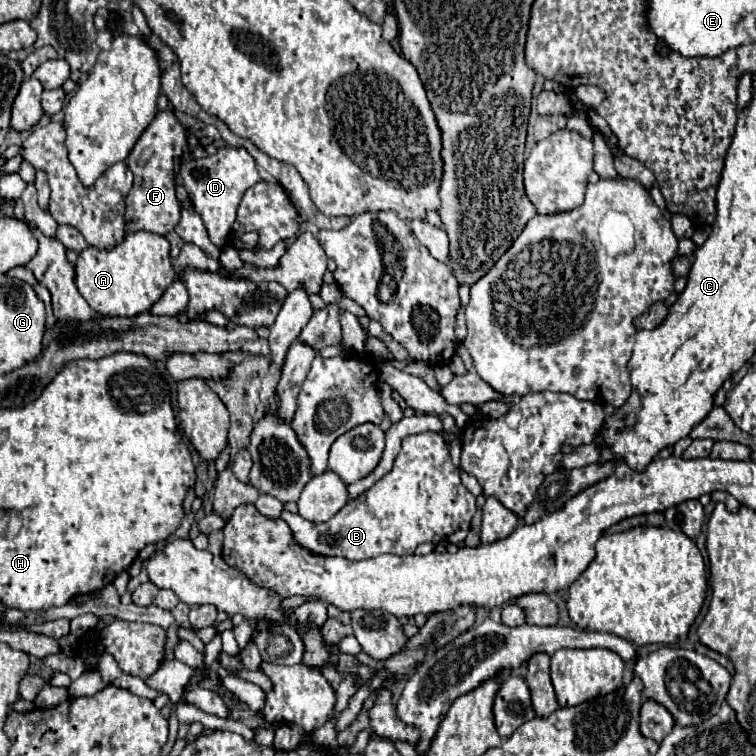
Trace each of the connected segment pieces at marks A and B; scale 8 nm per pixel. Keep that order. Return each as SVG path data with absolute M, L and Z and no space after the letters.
M132 232L112 250L88 246L76 262L76 288L100 316L136 316L148 312L174 280L168 252L168 240L152 232Z
M420 432L402 440L402 448L386 476L350 500L328 522L308 522L300 514L286 510L282 512L282 520L290 526L294 540L316 556L364 560L384 552L398 556L414 554L422 542L438 544L452 532L466 528L474 512L476 498L462 484L460 470L452 464L444 438L436 432Z

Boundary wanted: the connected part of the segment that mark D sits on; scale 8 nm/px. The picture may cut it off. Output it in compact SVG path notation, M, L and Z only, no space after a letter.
M220 148L214 156L200 158L200 160L188 160L180 168L182 184L190 196L190 202L194 210L204 220L204 226L210 234L212 244L222 248L226 244L226 236L230 234L230 228L236 220L238 204L244 196L244 192L260 182L258 170L254 166L254 158L244 148Z

